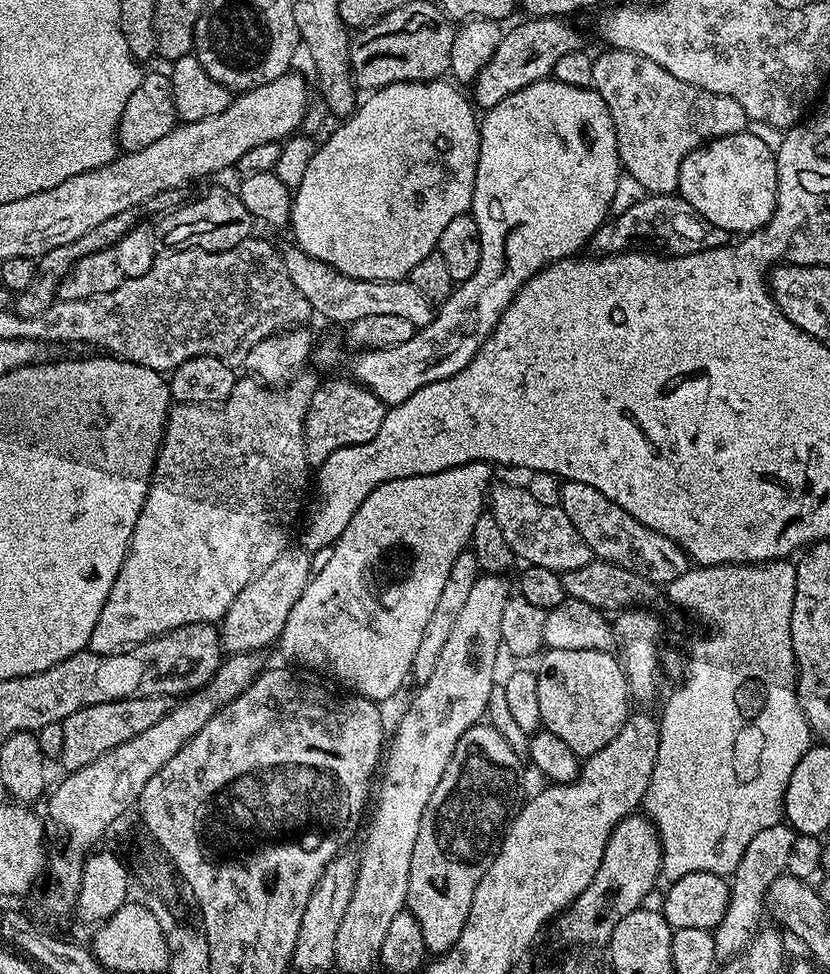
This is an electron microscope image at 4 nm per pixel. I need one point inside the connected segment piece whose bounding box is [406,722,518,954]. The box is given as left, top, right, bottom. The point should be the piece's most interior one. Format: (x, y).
(458, 837)

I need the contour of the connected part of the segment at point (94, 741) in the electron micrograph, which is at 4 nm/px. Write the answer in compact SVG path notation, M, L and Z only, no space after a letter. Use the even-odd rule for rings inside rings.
M131 696L125 700L102 702L98 706L86 706L74 710L59 725L60 731L60 764L65 773L82 770L94 758L114 750L114 746L122 746L122 742L130 742L142 730L150 730L158 718L165 716L170 707L167 696Z

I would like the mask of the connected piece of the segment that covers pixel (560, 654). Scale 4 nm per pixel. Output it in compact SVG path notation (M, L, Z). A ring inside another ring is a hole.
M548 648L539 657L540 665L534 668L538 678L538 707L542 710L541 725L547 731L558 734L558 738L562 738L562 742L566 742L566 746L570 746L570 750L581 758L590 757L602 750L602 746L614 742L630 715L624 665L612 655L611 651L594 649Z

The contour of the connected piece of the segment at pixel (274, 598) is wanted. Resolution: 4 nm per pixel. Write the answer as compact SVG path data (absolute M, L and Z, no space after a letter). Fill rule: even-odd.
M289 546L270 562L246 586L242 586L242 594L230 602L230 610L226 610L224 619L219 621L218 631L220 643L225 653L260 652L267 644L275 645L279 641L282 630L286 626L286 618L290 618L290 610L298 598L308 591L308 581L314 575L313 557L299 546Z

